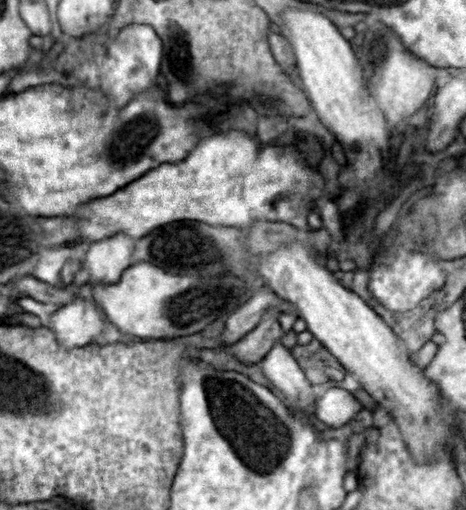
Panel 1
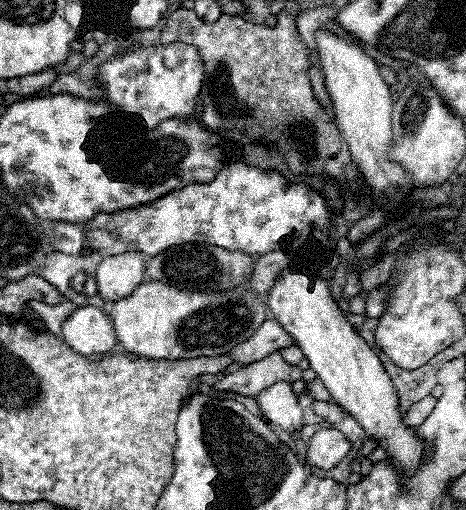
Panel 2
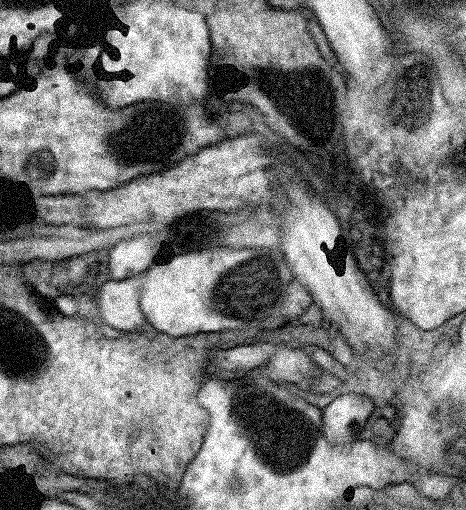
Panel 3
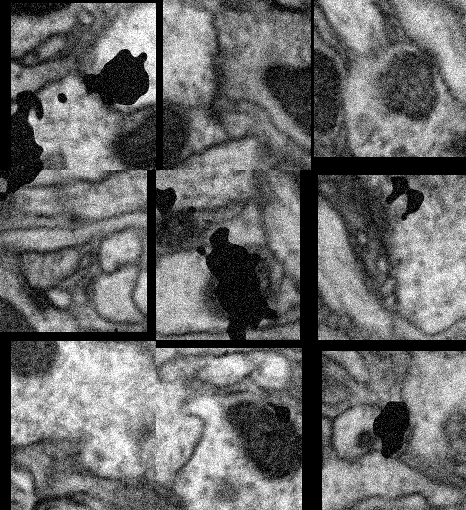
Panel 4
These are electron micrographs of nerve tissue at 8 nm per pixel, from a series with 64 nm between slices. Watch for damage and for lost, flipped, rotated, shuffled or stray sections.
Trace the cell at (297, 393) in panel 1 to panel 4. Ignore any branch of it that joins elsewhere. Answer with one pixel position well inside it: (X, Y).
(270, 370)

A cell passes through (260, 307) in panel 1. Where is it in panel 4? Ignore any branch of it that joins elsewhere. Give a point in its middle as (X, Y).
(292, 296)

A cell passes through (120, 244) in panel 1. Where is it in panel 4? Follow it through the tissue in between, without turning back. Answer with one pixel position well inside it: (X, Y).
(122, 248)

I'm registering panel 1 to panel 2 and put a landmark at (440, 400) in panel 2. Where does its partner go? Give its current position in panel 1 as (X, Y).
(440, 344)

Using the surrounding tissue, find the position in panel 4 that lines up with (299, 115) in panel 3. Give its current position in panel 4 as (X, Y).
(306, 114)

